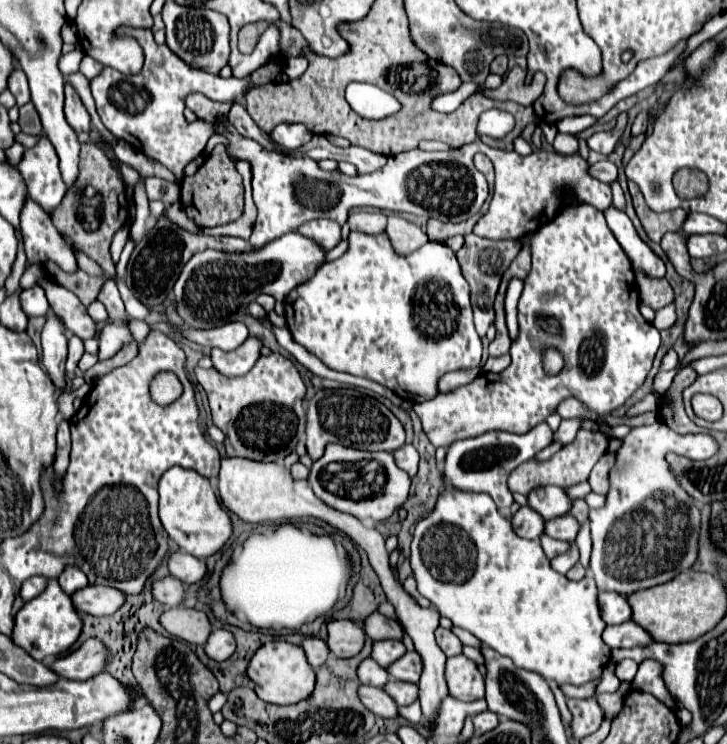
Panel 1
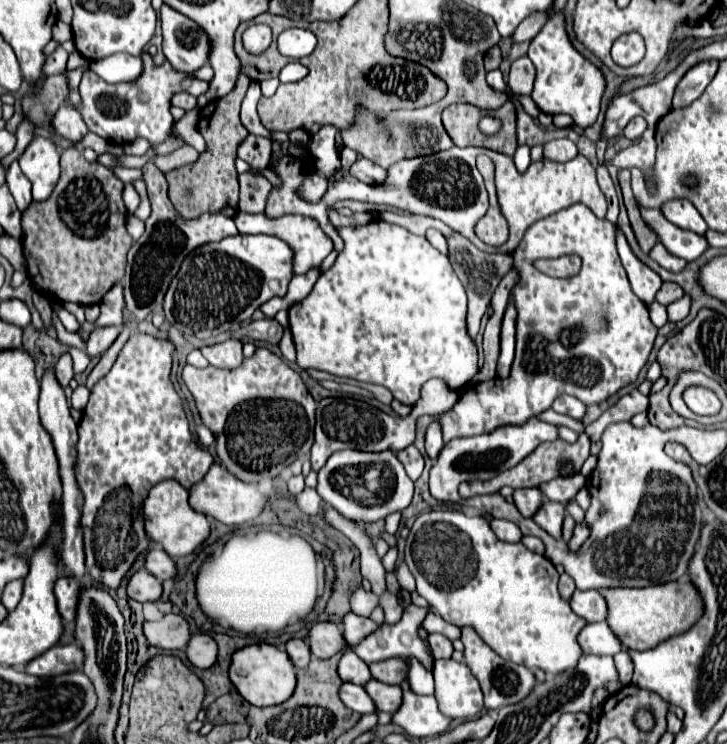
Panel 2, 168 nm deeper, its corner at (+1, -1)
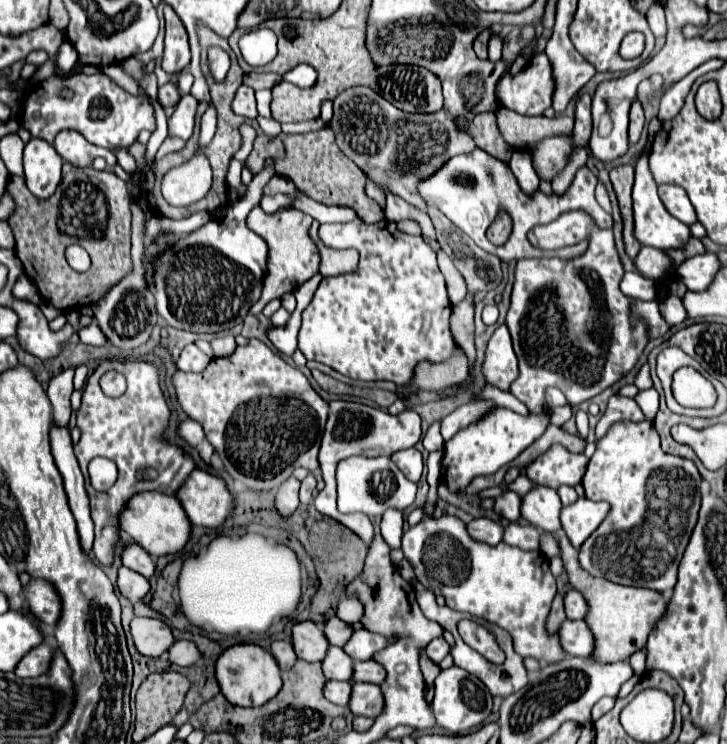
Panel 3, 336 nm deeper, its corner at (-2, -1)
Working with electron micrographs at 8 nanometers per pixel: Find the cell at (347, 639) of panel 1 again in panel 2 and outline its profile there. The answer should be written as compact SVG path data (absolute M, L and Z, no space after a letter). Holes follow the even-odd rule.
M317 622L307 638L307 644L317 658L331 658L345 648L343 632L333 622Z

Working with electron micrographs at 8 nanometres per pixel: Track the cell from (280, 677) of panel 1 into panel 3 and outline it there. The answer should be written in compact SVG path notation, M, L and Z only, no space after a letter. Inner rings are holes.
M234 644L216 660L216 680L224 698L234 706L262 706L282 688L280 668L268 650L256 644Z

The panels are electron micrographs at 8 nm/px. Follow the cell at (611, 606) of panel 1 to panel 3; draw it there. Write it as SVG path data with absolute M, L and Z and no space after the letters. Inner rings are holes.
M570 590L564 596L564 612L568 620L582 620L582 616L586 616L586 600L582 600L580 592Z

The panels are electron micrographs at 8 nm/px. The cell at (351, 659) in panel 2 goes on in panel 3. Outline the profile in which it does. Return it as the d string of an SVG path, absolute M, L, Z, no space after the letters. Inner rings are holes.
M330 646L324 660L322 660L322 672L328 680L350 680L350 670L352 670L354 660L342 652L338 646Z

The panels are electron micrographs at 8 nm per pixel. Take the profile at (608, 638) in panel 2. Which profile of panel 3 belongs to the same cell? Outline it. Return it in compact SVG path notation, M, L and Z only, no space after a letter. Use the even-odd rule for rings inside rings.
M564 620L560 630L560 646L570 656L590 656L594 650L594 636L590 636L590 628L586 628L584 620Z

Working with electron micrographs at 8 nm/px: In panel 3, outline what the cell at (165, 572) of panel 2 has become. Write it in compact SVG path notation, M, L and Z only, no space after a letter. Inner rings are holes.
M126 544L120 552L120 560L122 560L122 566L142 574L144 578L154 576L154 560L148 556L146 550L138 548L138 544Z

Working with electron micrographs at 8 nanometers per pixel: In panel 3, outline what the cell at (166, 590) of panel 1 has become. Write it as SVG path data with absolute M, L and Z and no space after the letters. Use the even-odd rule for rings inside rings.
M120 568L118 570L118 590L124 598L128 598L130 602L136 602L148 594L150 584L138 572L130 572L128 568Z

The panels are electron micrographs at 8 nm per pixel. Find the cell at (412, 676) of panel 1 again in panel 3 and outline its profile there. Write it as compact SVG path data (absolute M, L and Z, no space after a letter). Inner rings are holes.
M374 660L366 662L354 662L352 670L352 682L372 682L372 684L382 684L384 672L380 664L374 664Z

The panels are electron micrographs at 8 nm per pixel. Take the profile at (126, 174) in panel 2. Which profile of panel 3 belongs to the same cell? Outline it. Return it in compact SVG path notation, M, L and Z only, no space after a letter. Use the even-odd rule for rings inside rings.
M78 132L58 134L56 140L54 140L54 148L62 156L64 162L68 162L72 166L78 166L78 168L92 166L92 160L98 158L98 156L102 156L110 166L114 164L114 154L110 150L94 148L94 144L88 144L86 138Z

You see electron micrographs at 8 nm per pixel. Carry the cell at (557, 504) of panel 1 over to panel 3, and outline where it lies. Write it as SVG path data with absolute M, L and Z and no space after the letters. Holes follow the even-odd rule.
M504 490L502 496L494 498L494 512L506 520L520 518L520 496L512 490Z

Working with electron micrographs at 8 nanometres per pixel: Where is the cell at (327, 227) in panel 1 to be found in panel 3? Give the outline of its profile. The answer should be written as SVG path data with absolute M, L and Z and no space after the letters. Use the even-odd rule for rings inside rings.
M256 206L248 214L248 226L266 240L268 244L268 270L264 276L264 288L260 300L250 308L250 314L260 314L262 308L274 300L282 298L286 292L294 292L298 286L310 280L318 272L318 250L314 242L308 238L308 228L312 224L312 218L304 212L298 212L294 208L278 210L276 214L266 214L260 206Z

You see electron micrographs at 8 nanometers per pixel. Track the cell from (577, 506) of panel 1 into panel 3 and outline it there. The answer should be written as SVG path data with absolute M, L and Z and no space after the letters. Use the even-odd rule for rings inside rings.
M566 536L560 538L560 558L564 562L564 570L568 572L572 588L578 590L588 604L584 622L594 636L592 658L602 664L612 664L630 658L636 650L642 650L646 646L646 636L650 634L650 628L654 628L654 620L658 620L658 616L666 612L668 602L662 598L662 594L650 592L646 588L620 586L606 578L594 578L586 574L586 570L582 570L578 564L578 550L574 550Z

